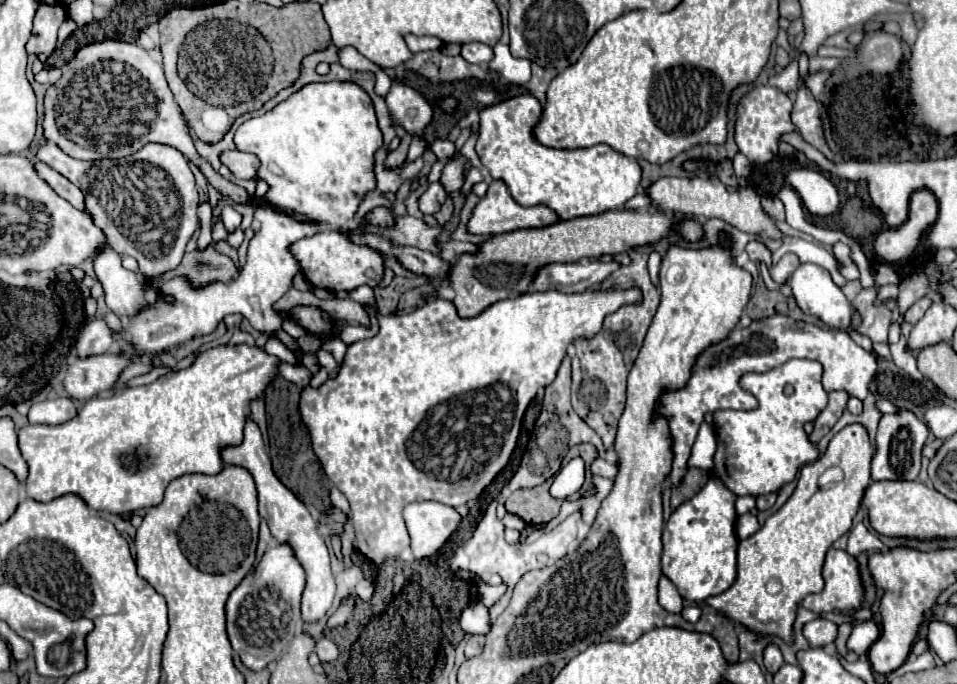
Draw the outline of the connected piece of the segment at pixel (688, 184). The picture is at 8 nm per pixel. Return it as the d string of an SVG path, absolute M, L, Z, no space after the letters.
M666 177L656 181L648 189L654 207L660 211L674 211L674 213L686 213L686 215L696 215L702 219L722 219L730 223L732 227L752 233L752 235L766 235L770 239L782 239L784 233L776 227L774 219L762 209L760 205L760 195L750 189L740 185L736 191L728 193L726 187L720 183L716 177L694 177L694 179L676 179L676 177Z

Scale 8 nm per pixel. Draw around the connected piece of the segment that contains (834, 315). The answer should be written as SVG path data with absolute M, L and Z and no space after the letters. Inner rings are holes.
M802 263L790 279L798 307L832 329L850 327L850 301L832 281L830 273L814 263Z

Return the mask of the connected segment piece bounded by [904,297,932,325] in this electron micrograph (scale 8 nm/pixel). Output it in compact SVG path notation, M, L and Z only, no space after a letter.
M922 297L920 301L916 301L916 303L914 303L906 313L904 313L904 321L912 323L912 325L914 325L916 321L920 321L920 319L922 319L922 315L926 313L926 309L930 307L930 303L932 303L932 301L930 301L928 297Z

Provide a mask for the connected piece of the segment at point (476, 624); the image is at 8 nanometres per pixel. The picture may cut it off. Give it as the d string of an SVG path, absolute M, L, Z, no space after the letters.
M470 605L462 611L462 617L460 617L460 627L466 631L466 633L480 633L480 635L486 635L490 631L490 625L488 625L488 611L486 609L480 609L478 605Z

